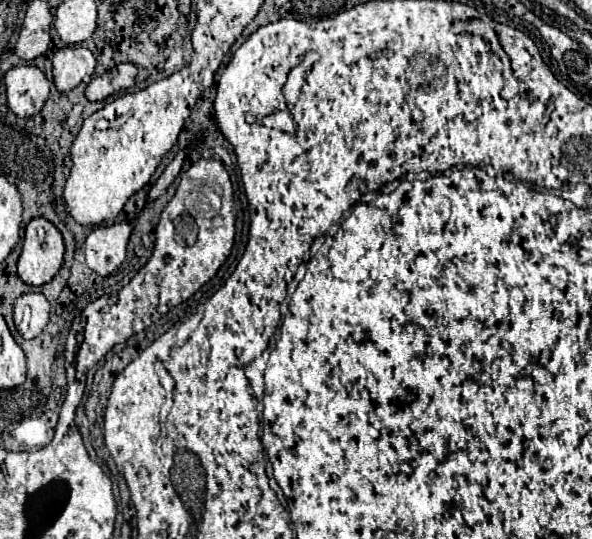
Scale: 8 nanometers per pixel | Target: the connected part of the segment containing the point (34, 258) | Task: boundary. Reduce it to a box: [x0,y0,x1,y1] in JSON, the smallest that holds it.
[18,217,64,287]

